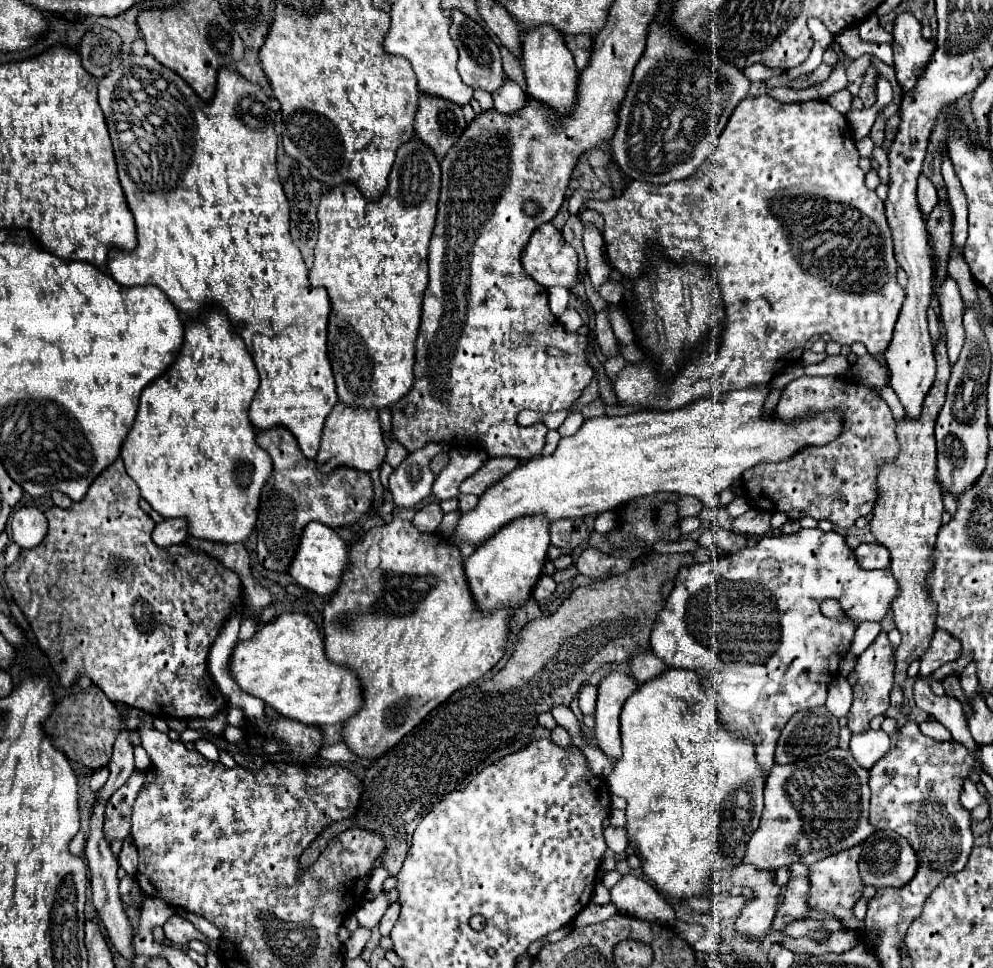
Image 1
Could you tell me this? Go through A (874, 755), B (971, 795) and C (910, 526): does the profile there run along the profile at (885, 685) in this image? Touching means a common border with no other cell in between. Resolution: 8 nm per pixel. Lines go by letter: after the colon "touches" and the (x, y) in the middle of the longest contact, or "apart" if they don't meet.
A: touches (861, 732)
B: apart
C: touches (895, 661)

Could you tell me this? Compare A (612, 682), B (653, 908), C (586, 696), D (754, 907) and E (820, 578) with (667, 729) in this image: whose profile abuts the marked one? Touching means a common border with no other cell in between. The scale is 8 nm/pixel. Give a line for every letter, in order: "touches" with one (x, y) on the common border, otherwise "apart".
A: touches (619, 723)
B: touches (644, 877)
C: apart
D: touches (719, 870)
E: touches (747, 735)

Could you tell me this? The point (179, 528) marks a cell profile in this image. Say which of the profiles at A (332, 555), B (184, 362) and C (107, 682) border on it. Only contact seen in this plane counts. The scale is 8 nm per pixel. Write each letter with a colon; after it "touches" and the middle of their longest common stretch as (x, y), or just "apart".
A: apart
B: touches (182, 518)
C: touches (161, 546)

